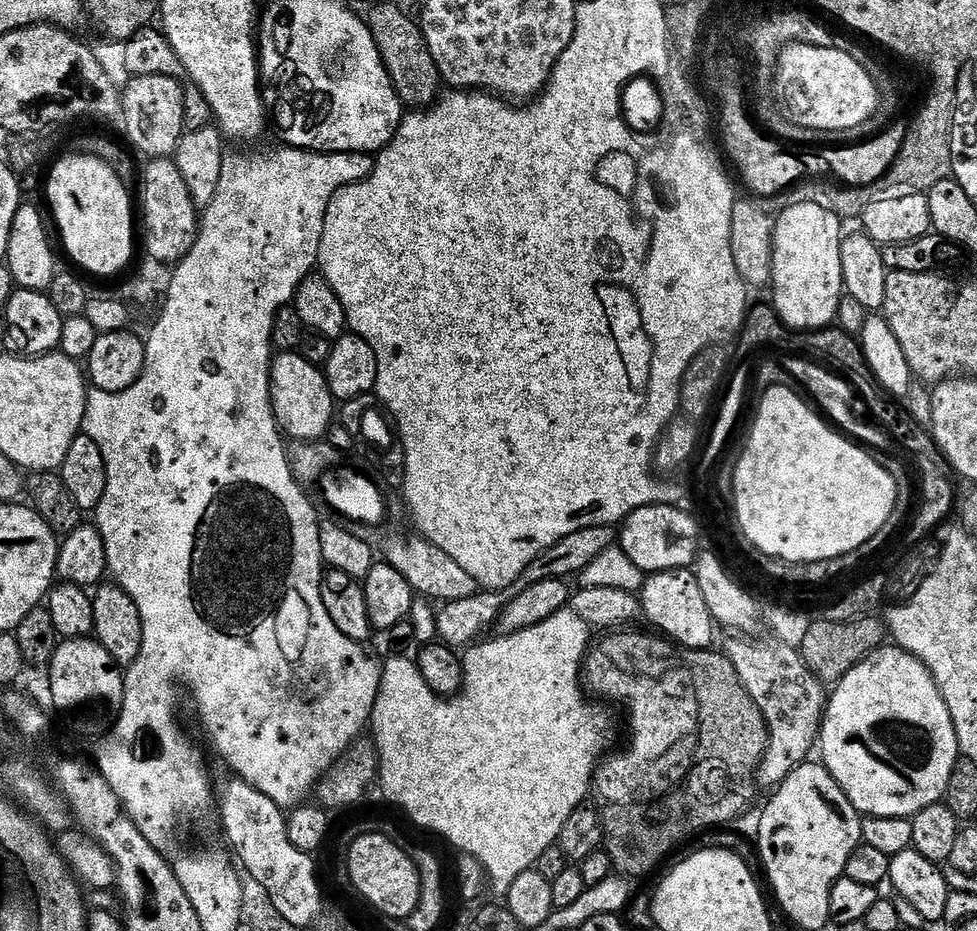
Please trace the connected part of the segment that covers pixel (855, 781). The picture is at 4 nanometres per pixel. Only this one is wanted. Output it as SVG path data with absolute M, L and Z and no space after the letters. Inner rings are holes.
M895 646L877 648L858 666L851 668L831 689L820 726L818 752L819 755L824 755L822 757L824 767L828 769L834 782L838 782L838 786L861 817L877 816L890 820L916 818L945 799L949 778L954 774L954 770L950 770L949 774L948 764L944 764L944 770L940 772L942 748L936 744L932 752L938 766L934 770L934 776L932 772L924 772L926 768L922 768L922 772L916 774L918 776L916 782L908 784L902 778L892 778L892 774L876 772L880 766L874 760L870 762L870 758L860 758L858 748L850 748L846 742L858 742L860 738L858 734L866 734L876 722L888 718L908 720L926 728L932 736L932 742L940 742L940 734L946 736L950 728L950 742L952 742L950 766L955 766L961 759L958 734L954 730L950 710L934 678L929 674L928 667L909 652L903 652L901 648Z

